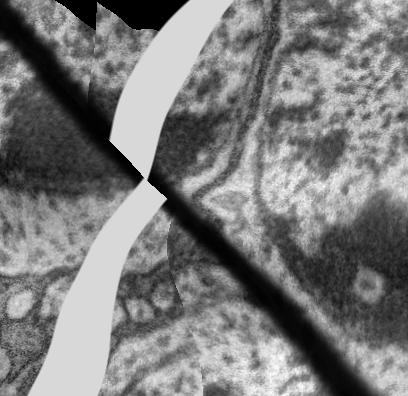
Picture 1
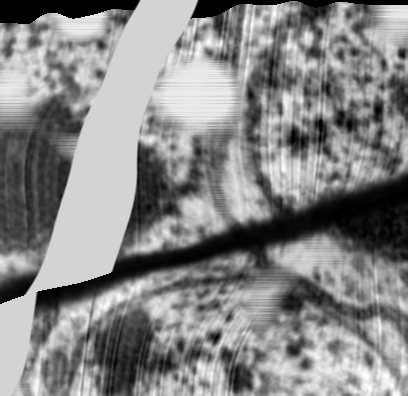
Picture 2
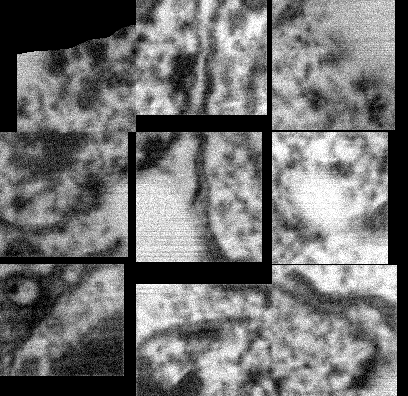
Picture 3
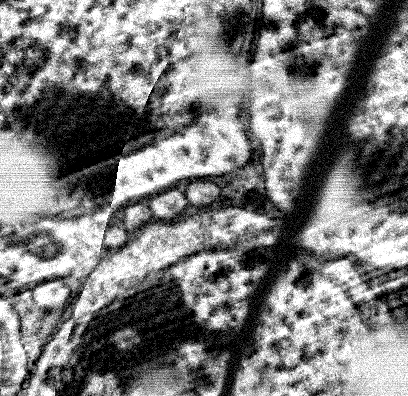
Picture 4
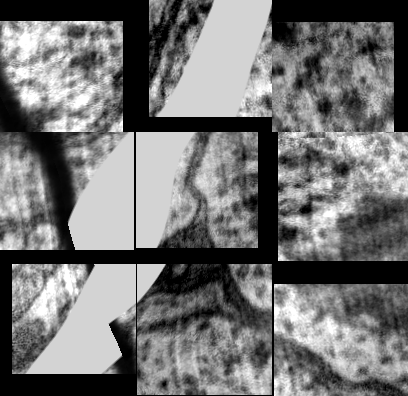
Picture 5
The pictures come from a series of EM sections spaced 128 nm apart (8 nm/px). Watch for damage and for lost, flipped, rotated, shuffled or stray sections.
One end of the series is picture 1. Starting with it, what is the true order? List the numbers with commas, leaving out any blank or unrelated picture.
1, 5, 2, 4, 3

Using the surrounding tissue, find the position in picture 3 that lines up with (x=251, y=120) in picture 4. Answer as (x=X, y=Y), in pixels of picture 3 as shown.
(x=195, y=171)

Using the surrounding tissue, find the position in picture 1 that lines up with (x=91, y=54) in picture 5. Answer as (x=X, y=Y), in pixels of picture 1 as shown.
(x=214, y=56)

